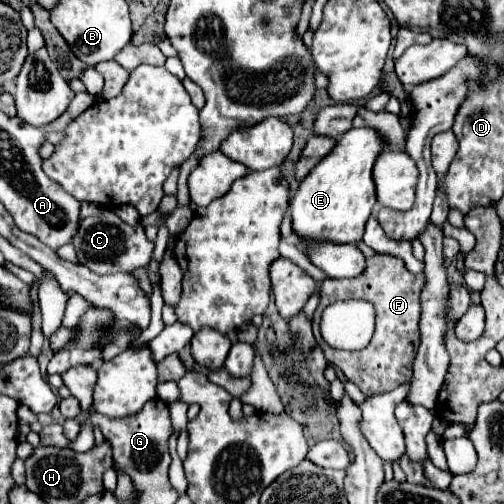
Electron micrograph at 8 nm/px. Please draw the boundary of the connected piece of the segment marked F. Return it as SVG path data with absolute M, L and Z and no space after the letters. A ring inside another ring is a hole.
M373 255L367 259L367 269L363 271L363 277L355 279L325 279L319 285L321 291L321 303L313 315L313 333L319 341L321 349L325 351L325 357L331 365L343 371L347 379L351 379L365 395L379 393L379 391L392 391L398 386L407 383L412 377L412 363L416 356L417 345L421 343L419 333L419 321L421 321L421 291L425 287L425 275L413 275L405 269L403 261L397 257L387 255ZM345 299L365 299L375 305L377 311L377 327L375 335L363 351L341 351L329 347L321 333L319 333L319 319L325 307L329 307L335 301Z

